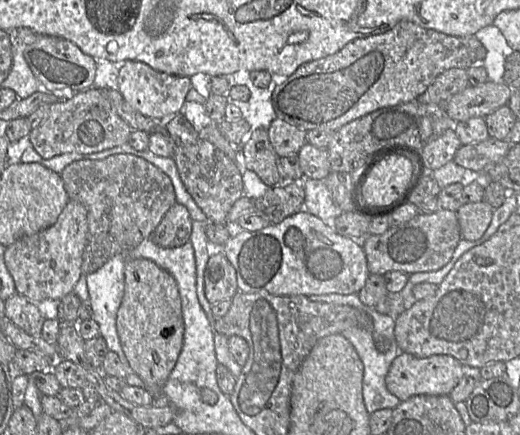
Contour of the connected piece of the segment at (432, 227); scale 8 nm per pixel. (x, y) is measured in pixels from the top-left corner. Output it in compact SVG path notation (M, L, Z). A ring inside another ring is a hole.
M441 209L435 213L420 213L411 220L390 227L380 235L368 235L362 240L370 274L384 275L390 271L406 274L436 271L451 259L461 234L456 212Z

